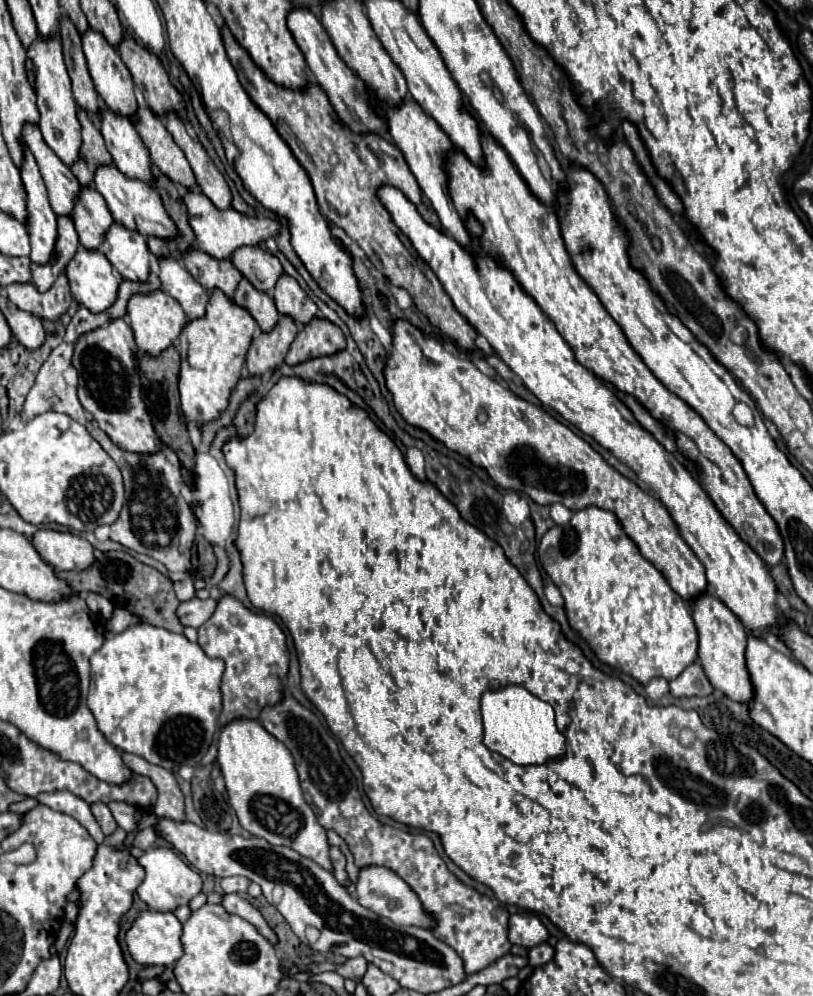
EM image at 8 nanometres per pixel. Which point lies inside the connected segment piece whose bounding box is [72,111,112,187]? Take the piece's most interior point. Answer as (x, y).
(94, 154)

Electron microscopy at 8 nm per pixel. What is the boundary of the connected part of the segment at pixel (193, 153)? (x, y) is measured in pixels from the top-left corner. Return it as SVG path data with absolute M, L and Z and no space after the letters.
M168 115L166 117L166 129L172 133L176 145L184 151L200 191L220 209L230 209L232 207L232 193L230 187L226 183L226 179L222 177L222 173L216 169L216 165L212 163L212 159L206 155L204 147L194 141L188 131L186 125L176 117L176 115Z

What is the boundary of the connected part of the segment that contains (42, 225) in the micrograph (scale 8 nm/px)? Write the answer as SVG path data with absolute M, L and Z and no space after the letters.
M24 147L24 167L20 167L24 187L28 193L28 223L26 229L30 233L32 253L30 261L38 265L46 265L52 261L58 239L58 217L48 203L48 191L32 159L32 153Z

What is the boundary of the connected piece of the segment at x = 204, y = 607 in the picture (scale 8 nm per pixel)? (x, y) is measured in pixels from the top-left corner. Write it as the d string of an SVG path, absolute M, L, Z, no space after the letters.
M194 597L186 603L180 603L178 617L186 627L196 627L198 629L202 623L206 623L214 615L216 605L218 605L218 601L212 599L212 597L208 597L206 601Z

